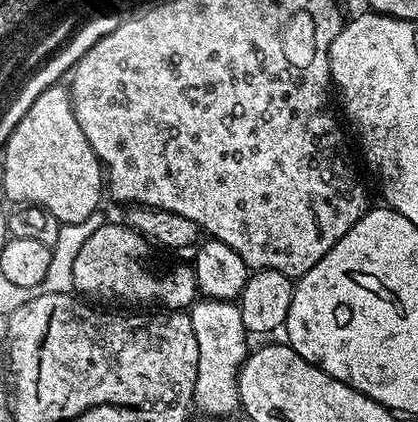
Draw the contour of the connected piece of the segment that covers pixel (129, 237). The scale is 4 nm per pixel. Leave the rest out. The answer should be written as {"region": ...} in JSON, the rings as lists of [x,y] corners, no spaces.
{"region":[[[124,225],[94,226],[75,258],[73,286],[82,296],[98,295],[101,299],[158,299],[165,309],[188,308],[199,295],[196,270],[192,266],[177,267],[174,271],[167,272],[162,279],[156,279],[145,268],[145,254],[149,250],[151,247],[147,240]]]}

